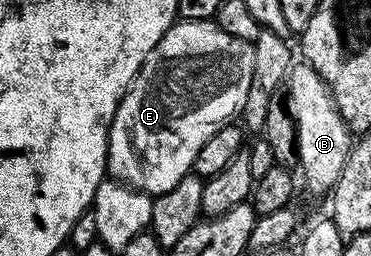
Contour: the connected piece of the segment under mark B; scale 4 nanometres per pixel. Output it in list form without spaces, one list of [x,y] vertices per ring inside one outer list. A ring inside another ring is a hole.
[[[306,62],[296,63],[287,73],[285,81],[285,103],[295,119],[297,142],[299,143],[298,167],[303,167],[301,180],[311,192],[330,193],[339,181],[341,170],[353,147],[353,134],[345,126],[341,114],[331,97],[325,82]]]

